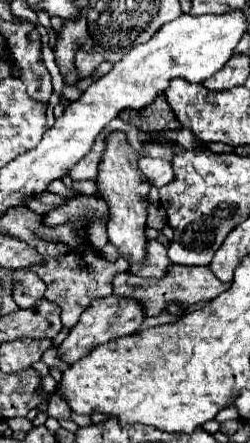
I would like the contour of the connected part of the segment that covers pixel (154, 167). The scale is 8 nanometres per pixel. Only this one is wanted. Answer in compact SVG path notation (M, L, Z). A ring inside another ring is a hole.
M139 158L139 168L153 186L161 188L173 180L173 168L171 168L171 162L167 162L167 160Z

